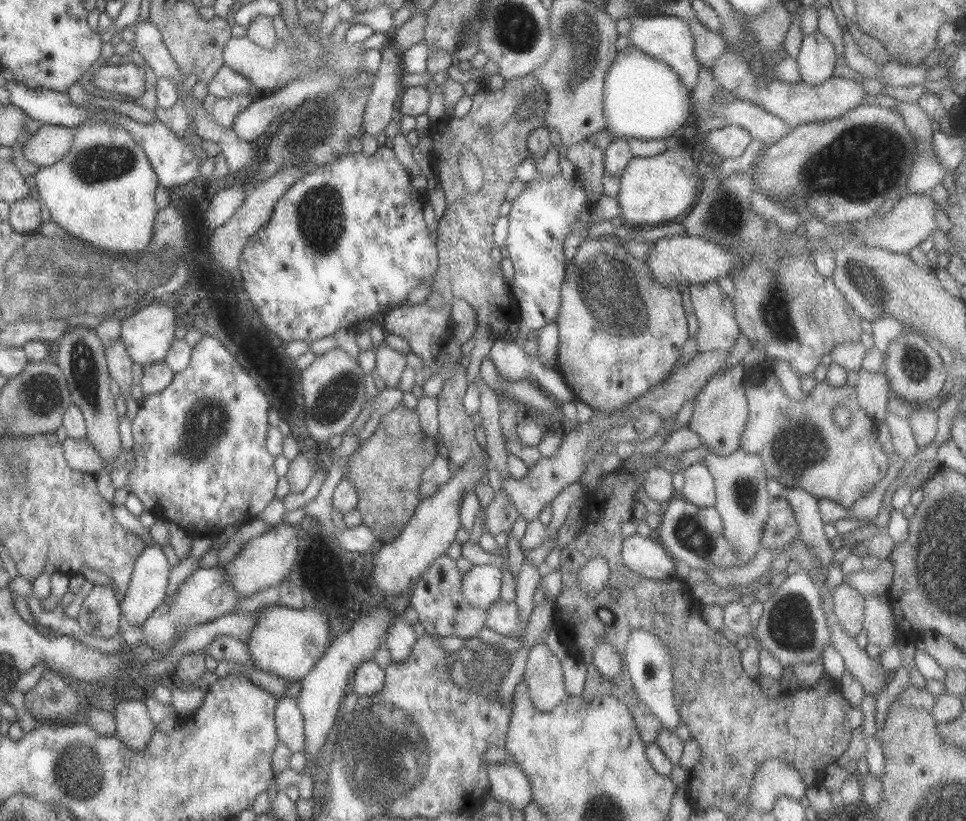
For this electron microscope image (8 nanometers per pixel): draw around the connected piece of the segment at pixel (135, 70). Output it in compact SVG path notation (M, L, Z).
M120 63L118 66L102 64L90 76L90 82L96 88L134 95L144 90L144 79L142 69L132 63Z

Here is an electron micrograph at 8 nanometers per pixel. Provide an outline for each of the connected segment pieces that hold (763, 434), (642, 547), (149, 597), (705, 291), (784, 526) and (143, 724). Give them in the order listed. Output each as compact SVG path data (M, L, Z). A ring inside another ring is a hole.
M755 368L743 372L743 375L741 388L745 391L747 418L738 440L738 448L760 458L769 480L777 481L782 489L797 488L846 509L857 499L866 497L874 484L884 477L888 462L877 441L877 424L859 408L853 387L833 387L823 380L817 382L801 400L789 400L769 370L762 372ZM835 406L843 407L851 413L851 424L847 428L839 430L832 423L831 411Z
M633 534L621 540L621 562L638 577L667 581L675 577L674 560L654 538Z
M146 546L134 560L131 576L123 594L123 598L119 601L120 614L127 620L128 624L136 629L141 629L142 624L154 611L158 608L165 597L165 587L167 586L167 575L171 566L167 563L166 556L161 548L157 546Z
M715 281L688 286L698 324L696 352L727 351L739 334L732 302Z
M772 498L769 504L769 516L765 519L760 548L781 550L794 541L799 534L793 512L789 504L780 498Z
M129 699L114 704L114 738L133 752L145 750L155 726L147 714L144 701Z

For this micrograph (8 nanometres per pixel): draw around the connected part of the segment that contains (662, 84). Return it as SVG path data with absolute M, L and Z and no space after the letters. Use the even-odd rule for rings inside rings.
M629 44L616 52L616 56L605 73L602 86L602 120L604 130L611 134L615 140L670 140L675 130L680 130L687 120L692 108L690 104L690 91L688 91L677 78L673 70L665 63L643 55Z

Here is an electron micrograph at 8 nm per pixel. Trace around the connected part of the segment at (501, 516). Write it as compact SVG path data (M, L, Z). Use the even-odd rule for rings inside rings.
M501 490L493 492L493 499L485 508L485 529L483 532L489 533L491 537L499 533L510 533L510 529L517 517L514 505L509 503L507 495L503 495Z

